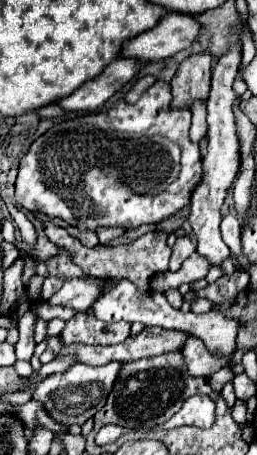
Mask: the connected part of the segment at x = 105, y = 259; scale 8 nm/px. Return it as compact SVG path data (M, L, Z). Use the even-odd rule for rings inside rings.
M44 221L44 233L48 233L48 239L52 243L56 243L58 247L64 247L70 257L74 257L74 263L80 265L84 269L86 275L94 275L94 277L124 277L128 281L132 281L140 291L148 291L148 283L150 283L150 277L154 273L162 273L162 271L168 271L168 259L170 259L170 253L172 249L168 247L166 239L168 239L168 233L164 231L150 231L142 237L138 237L136 241L132 241L130 245L120 245L120 247L84 247L76 237L68 235L68 231L64 227L58 227L54 225L52 221Z

